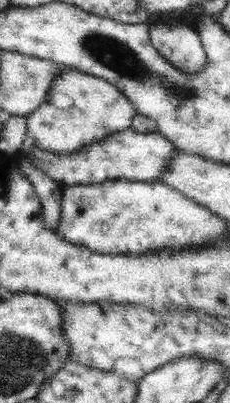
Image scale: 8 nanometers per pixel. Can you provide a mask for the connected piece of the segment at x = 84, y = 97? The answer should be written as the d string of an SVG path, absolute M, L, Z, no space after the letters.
M62 67L51 83L47 99L26 117L28 140L45 151L69 154L129 128L137 114L131 101L111 83Z

